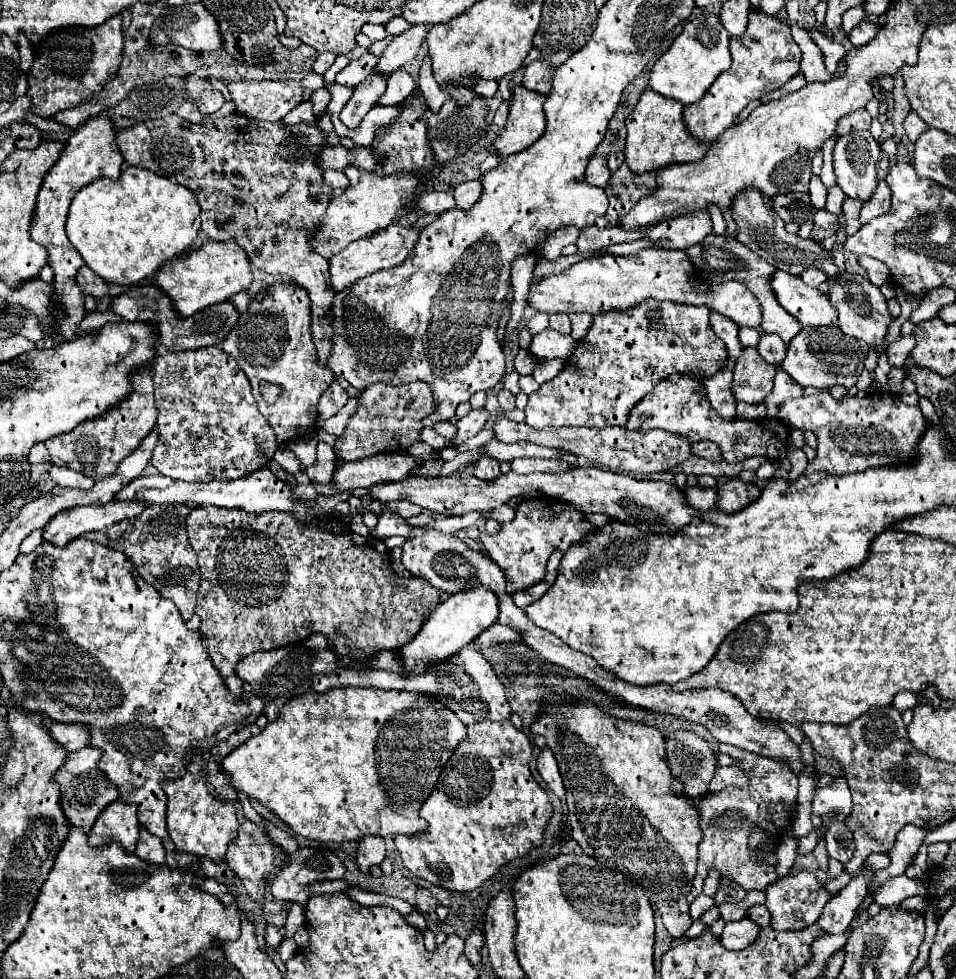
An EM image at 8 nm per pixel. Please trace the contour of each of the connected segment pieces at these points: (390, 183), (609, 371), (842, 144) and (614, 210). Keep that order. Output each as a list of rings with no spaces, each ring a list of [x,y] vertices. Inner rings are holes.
[[[361,174],[357,186],[349,186],[343,194],[331,198],[325,216],[319,220],[317,230],[309,240],[311,250],[321,254],[325,260],[331,260],[351,242],[369,238],[377,230],[383,230],[385,226],[397,220],[397,210],[401,210],[401,200],[409,198],[409,190],[413,190],[413,186],[417,186],[413,178],[389,178],[389,176],[379,176],[379,174]]]
[[[643,302],[627,314],[599,314],[573,358],[551,382],[529,396],[525,422],[531,428],[623,426],[629,410],[669,374],[709,378],[727,364],[725,342],[709,326],[707,306]]]
[[[869,130],[863,132],[851,132],[845,136],[839,136],[835,150],[833,150],[833,170],[837,178],[837,186],[845,192],[847,198],[855,198],[859,202],[871,200],[871,196],[877,190],[877,160],[879,160],[879,144],[873,140]]]
[[[621,164],[617,172],[611,174],[609,184],[605,186],[607,198],[609,198],[609,208],[605,216],[597,218],[597,226],[619,226],[621,218],[645,196],[653,194],[657,190],[657,174],[633,174],[627,164]]]

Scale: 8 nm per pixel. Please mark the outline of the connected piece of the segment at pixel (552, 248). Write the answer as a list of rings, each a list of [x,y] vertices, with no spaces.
[[[563,226],[559,230],[555,230],[553,234],[549,234],[549,238],[545,240],[545,252],[543,252],[543,258],[547,260],[556,260],[561,254],[561,250],[567,246],[567,244],[575,244],[577,242],[577,236],[579,236],[579,228],[575,226]]]

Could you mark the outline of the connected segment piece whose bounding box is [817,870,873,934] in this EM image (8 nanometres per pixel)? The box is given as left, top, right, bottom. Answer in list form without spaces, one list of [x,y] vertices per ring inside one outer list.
[[[861,870],[859,876],[853,876],[853,880],[837,892],[837,898],[833,898],[833,902],[825,904],[825,914],[821,916],[821,922],[817,922],[825,932],[841,934],[849,928],[857,914],[857,906],[865,898],[867,882],[871,876],[871,870]]]

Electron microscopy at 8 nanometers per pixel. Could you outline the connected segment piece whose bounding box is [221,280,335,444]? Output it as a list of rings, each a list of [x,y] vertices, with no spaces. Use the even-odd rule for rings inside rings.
[[[275,280],[269,284],[267,294],[261,300],[251,300],[247,312],[239,316],[237,326],[233,326],[221,348],[237,360],[241,370],[245,370],[259,410],[273,426],[279,444],[287,444],[293,436],[303,436],[305,432],[315,430],[317,402],[335,380],[335,374],[317,366],[309,328],[309,294],[303,286],[293,280]],[[261,382],[281,386],[283,392],[273,404],[263,400],[259,392]]]

